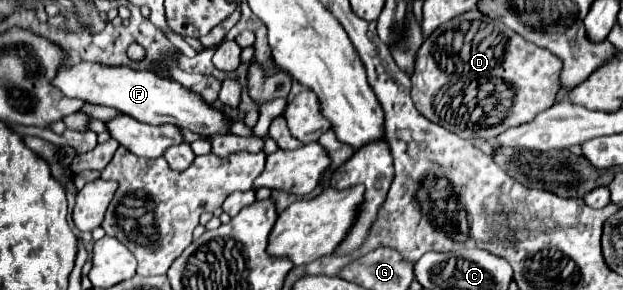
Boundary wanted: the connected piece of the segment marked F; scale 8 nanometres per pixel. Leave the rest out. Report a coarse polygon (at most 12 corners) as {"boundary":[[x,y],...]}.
{"boundary":[[61,65],[53,85],[141,123],[199,135],[231,119],[151,71]]}

